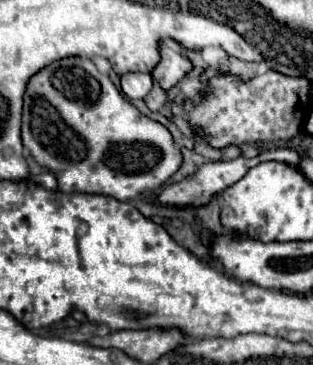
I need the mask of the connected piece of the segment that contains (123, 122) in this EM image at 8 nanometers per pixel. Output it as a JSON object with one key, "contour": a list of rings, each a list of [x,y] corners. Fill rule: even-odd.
{"contour":[[[85,57],[59,59],[29,79],[21,133],[35,161],[57,175],[63,193],[99,193],[117,201],[137,201],[161,187],[183,159],[171,133],[125,101],[111,79]]]}

